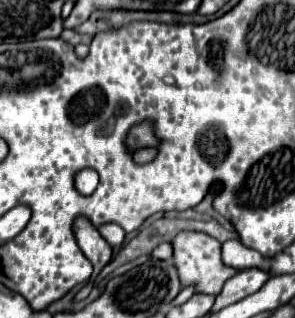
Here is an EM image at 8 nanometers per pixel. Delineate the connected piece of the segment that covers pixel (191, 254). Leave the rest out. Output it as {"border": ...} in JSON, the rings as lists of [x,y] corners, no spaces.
{"border":[[[182,231],[172,239],[172,261],[178,269],[180,275],[180,285],[182,287],[194,287],[194,293],[204,293],[204,295],[218,295],[224,287],[224,283],[236,275],[238,271],[224,265],[220,257],[220,241],[206,233],[196,233],[196,231]]]}

